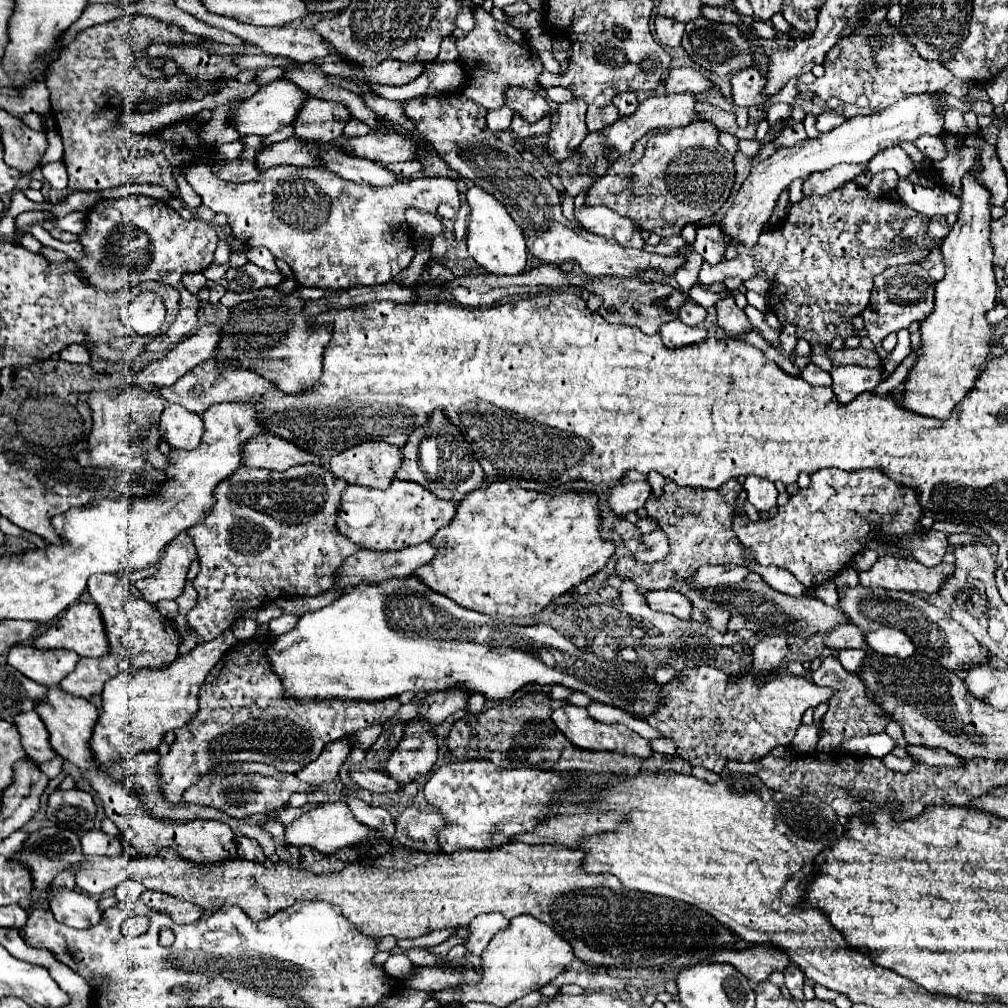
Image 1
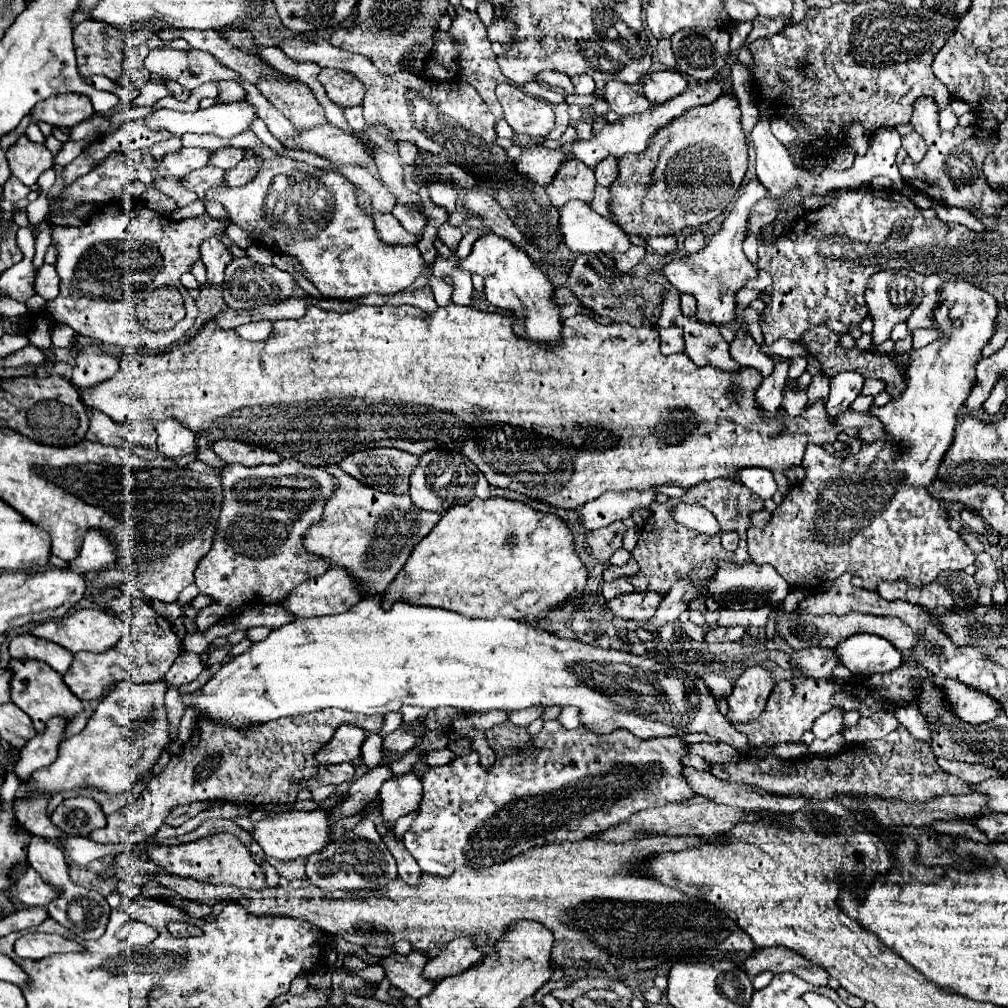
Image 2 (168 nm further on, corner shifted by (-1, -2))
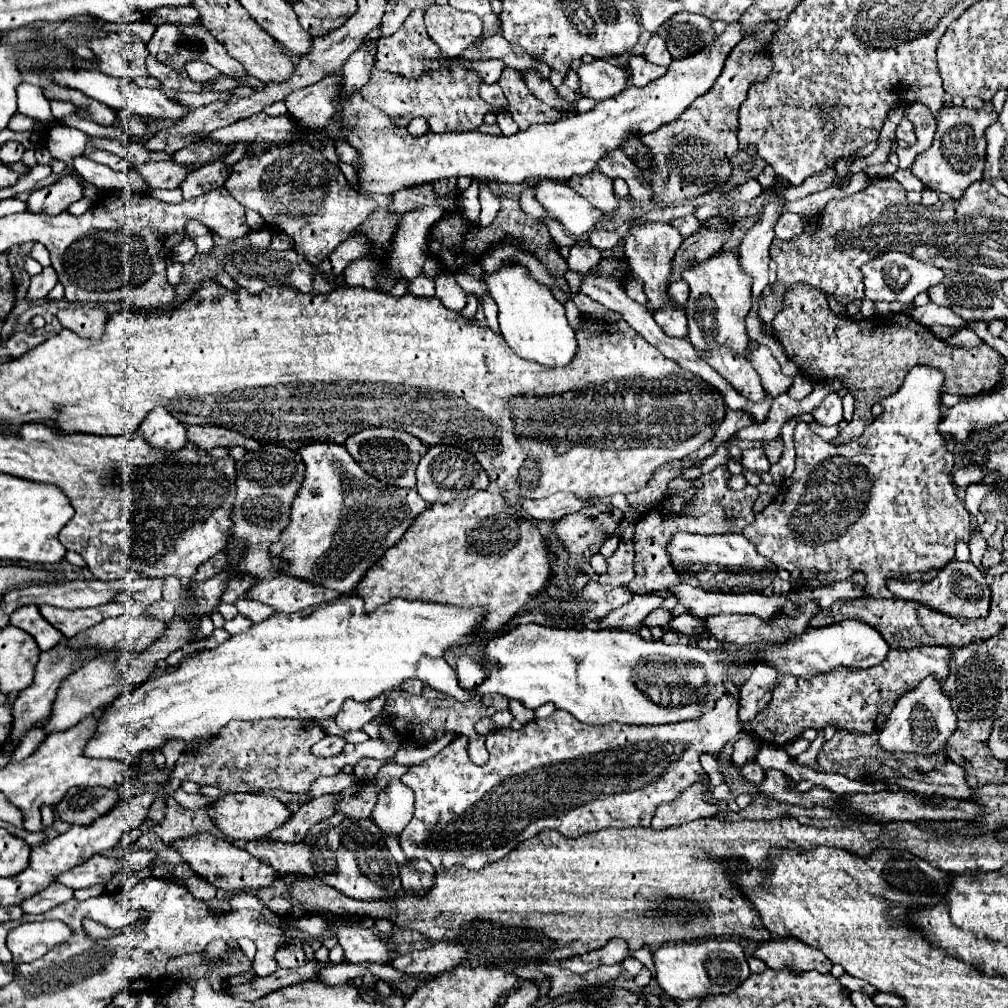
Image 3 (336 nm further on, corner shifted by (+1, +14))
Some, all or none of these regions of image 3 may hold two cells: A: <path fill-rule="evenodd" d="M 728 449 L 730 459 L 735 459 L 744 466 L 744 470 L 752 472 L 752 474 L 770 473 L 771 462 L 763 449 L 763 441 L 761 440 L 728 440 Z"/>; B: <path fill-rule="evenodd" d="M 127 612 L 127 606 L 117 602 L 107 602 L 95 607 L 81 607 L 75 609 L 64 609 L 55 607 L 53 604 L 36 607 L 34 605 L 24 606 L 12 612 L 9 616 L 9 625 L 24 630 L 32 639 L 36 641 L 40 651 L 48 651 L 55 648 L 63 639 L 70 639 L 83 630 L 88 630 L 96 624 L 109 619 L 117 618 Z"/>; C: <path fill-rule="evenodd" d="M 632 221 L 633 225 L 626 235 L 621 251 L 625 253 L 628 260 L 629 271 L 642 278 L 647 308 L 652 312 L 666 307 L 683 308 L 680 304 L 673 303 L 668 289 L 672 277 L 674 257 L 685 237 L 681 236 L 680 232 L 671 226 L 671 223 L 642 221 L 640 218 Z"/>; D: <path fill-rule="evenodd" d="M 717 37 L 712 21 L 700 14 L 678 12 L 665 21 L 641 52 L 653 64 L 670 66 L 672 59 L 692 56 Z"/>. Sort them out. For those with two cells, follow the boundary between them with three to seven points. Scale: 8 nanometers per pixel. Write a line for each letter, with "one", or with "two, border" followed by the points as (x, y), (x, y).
A: two, border (762, 448), (752, 447), (744, 449), (740, 453), (738, 459), (740, 461)
B: two, border (38, 607), (39, 613), (65, 638)
C: one
D: two, border (655, 34), (664, 41), (667, 50), (673, 58)

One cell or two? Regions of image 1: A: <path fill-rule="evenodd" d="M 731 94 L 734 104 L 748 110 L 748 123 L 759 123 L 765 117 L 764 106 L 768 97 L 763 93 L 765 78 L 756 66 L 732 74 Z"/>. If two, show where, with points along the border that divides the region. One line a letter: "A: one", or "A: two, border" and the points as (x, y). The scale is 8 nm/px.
A: one

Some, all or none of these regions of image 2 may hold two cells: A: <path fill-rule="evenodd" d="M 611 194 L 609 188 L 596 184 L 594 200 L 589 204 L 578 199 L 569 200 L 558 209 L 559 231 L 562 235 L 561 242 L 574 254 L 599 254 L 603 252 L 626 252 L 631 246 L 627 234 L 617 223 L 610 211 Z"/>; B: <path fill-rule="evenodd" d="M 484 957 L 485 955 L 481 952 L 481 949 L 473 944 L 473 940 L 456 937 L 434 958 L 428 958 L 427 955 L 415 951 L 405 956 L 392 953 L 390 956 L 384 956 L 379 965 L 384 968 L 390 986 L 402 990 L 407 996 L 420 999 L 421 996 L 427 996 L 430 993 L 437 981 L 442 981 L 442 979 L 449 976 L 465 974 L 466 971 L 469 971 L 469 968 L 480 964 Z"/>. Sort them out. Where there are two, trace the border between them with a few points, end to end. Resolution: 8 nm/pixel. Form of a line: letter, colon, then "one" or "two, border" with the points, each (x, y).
A: two, border (590, 205), (595, 211), (613, 221)
B: two, border (429, 958), (423, 966), (422, 976), (434, 983)

